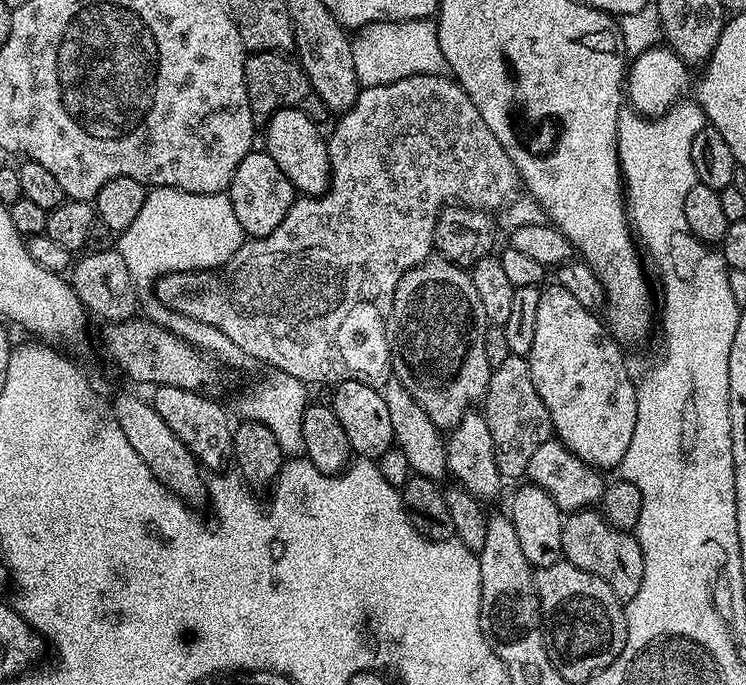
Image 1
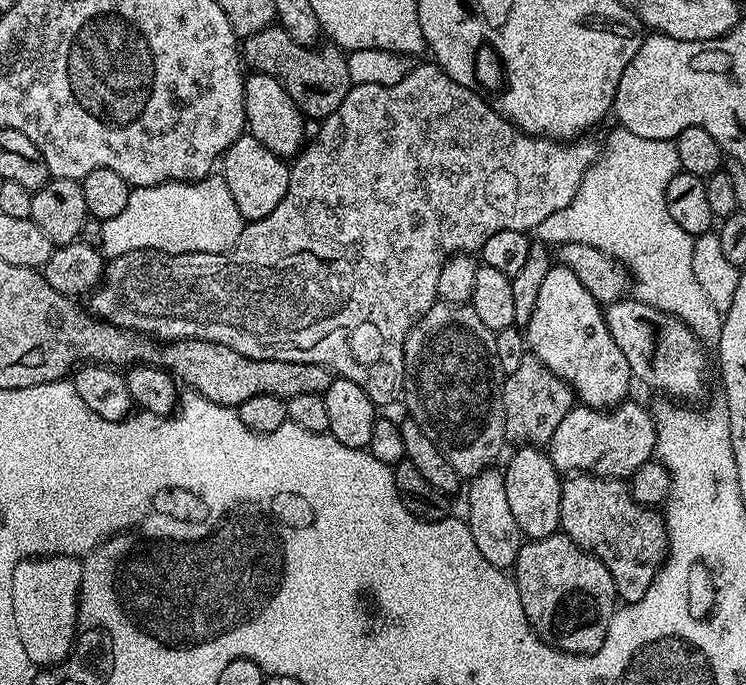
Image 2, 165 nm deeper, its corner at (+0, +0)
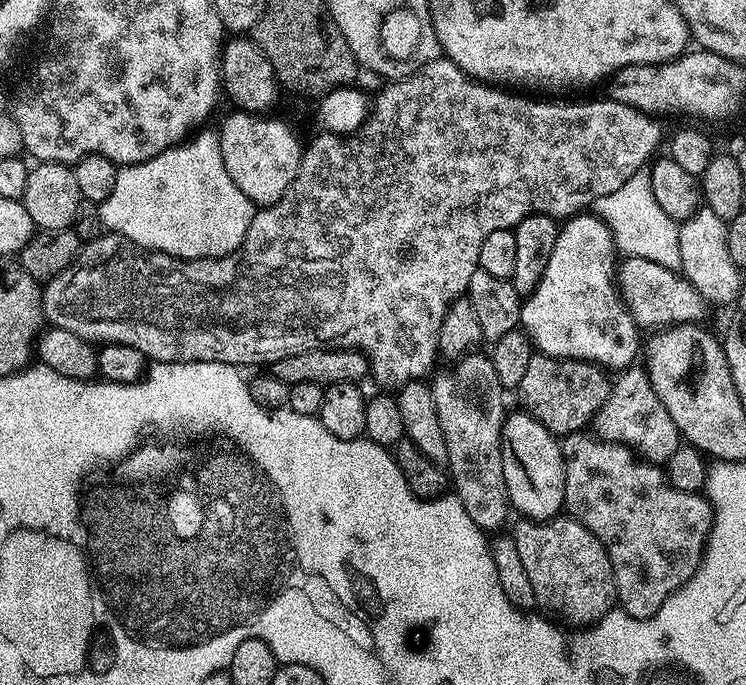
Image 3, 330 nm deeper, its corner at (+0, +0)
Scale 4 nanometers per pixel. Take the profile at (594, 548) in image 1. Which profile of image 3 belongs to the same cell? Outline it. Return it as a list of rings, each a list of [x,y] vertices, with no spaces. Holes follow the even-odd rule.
[[[587,431],[572,432],[569,436],[560,440],[560,452],[564,456],[564,473],[566,474],[566,490],[564,491],[564,508],[567,515],[573,520],[578,521],[606,550],[610,558],[610,566],[614,570],[614,582],[616,583],[616,598],[619,607],[627,616],[634,617],[635,620],[648,620],[658,614],[658,610],[668,598],[674,595],[688,581],[700,565],[704,562],[704,552],[708,547],[708,536],[712,533],[712,523],[714,521],[714,511],[712,503],[708,501],[707,495],[699,492],[687,492],[678,490],[668,480],[667,471],[659,463],[644,459],[643,455],[637,454],[633,449],[628,448],[625,444],[615,444],[609,440],[601,440],[599,435],[591,434],[588,436]]]

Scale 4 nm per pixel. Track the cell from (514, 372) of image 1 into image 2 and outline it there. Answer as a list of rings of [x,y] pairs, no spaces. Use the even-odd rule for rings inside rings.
[[[525,354],[514,374],[505,376],[503,385],[505,441],[512,446],[547,445],[548,440],[554,438],[554,429],[574,406],[574,393],[570,385],[562,378],[558,378],[554,370],[547,368],[539,358],[531,354]]]

